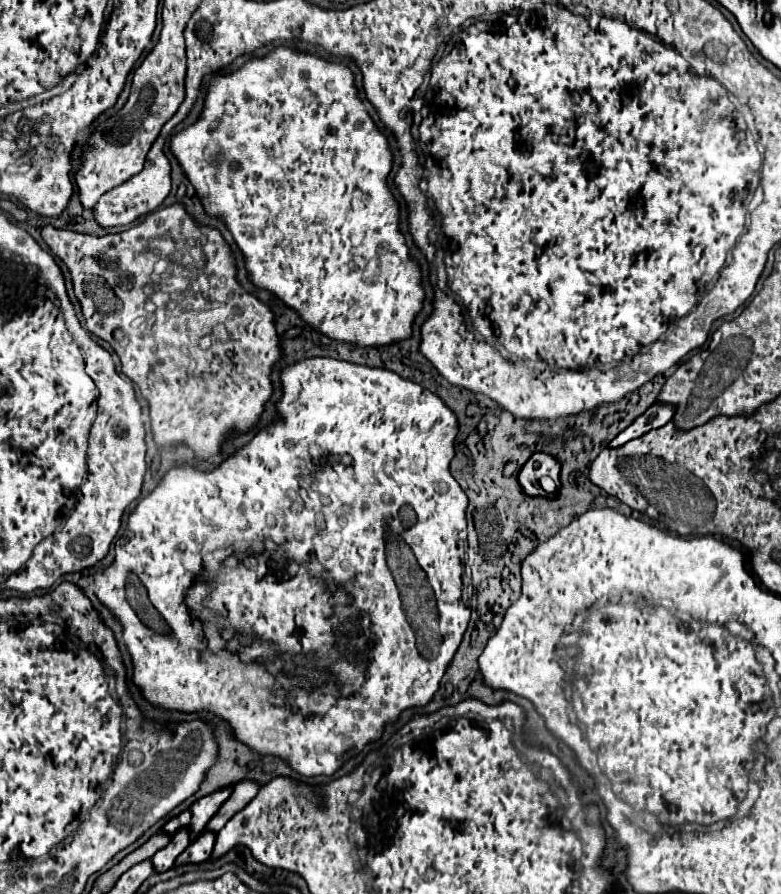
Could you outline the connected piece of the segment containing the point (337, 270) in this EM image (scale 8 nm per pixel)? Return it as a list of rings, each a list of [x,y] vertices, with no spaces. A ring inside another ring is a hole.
[[[279,46],[263,58],[245,62],[231,74],[215,76],[203,96],[203,112],[199,120],[189,128],[177,132],[169,142],[169,150],[183,168],[185,178],[193,184],[203,210],[209,216],[219,218],[233,234],[233,240],[243,254],[247,276],[257,288],[275,294],[283,304],[287,304],[287,308],[293,308],[299,316],[303,316],[303,322],[307,322],[313,330],[319,330],[319,334],[337,342],[381,348],[411,338],[415,316],[423,310],[425,300],[425,290],[421,286],[421,266],[409,256],[405,236],[399,230],[399,202],[387,186],[387,176],[393,168],[389,142],[385,134],[375,126],[365,104],[357,96],[351,68],[323,60],[317,54]]]

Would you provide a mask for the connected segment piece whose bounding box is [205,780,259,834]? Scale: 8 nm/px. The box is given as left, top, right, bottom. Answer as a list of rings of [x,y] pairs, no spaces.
[[[247,780],[239,782],[239,784],[233,788],[231,796],[229,796],[229,798],[223,802],[223,806],[217,810],[217,814],[207,822],[205,830],[211,830],[213,834],[217,834],[217,832],[229,822],[231,816],[235,816],[239,810],[245,808],[245,804],[249,804],[249,802],[255,798],[257,792],[259,792],[259,786],[255,786],[255,782],[247,782]]]

